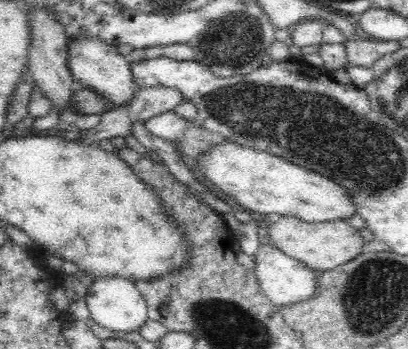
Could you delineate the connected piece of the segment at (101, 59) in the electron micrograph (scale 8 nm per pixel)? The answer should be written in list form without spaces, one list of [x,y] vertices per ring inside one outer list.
[[[72,37],[69,39],[67,67],[74,77],[75,84],[86,86],[102,95],[110,106],[128,104],[138,87],[130,71],[130,59],[118,54],[117,46],[104,43],[96,37]]]

